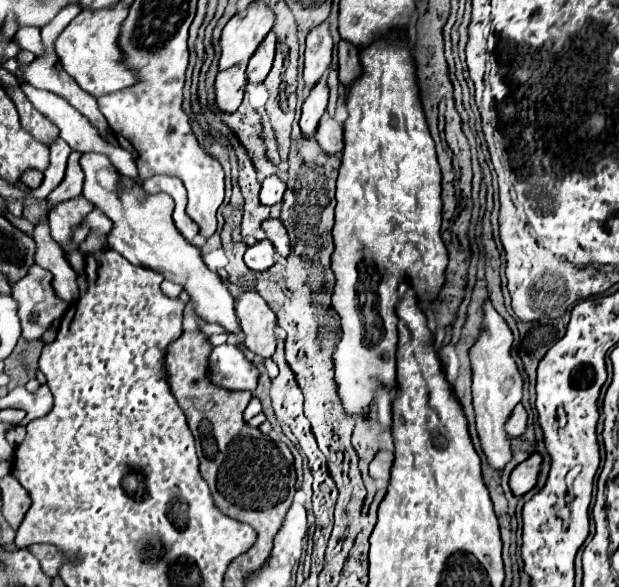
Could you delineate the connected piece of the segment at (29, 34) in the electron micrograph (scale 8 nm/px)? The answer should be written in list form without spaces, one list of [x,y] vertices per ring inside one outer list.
[[[20,28],[16,32],[16,42],[24,50],[32,50],[36,56],[42,56],[44,54],[42,38],[40,38],[40,28]]]

